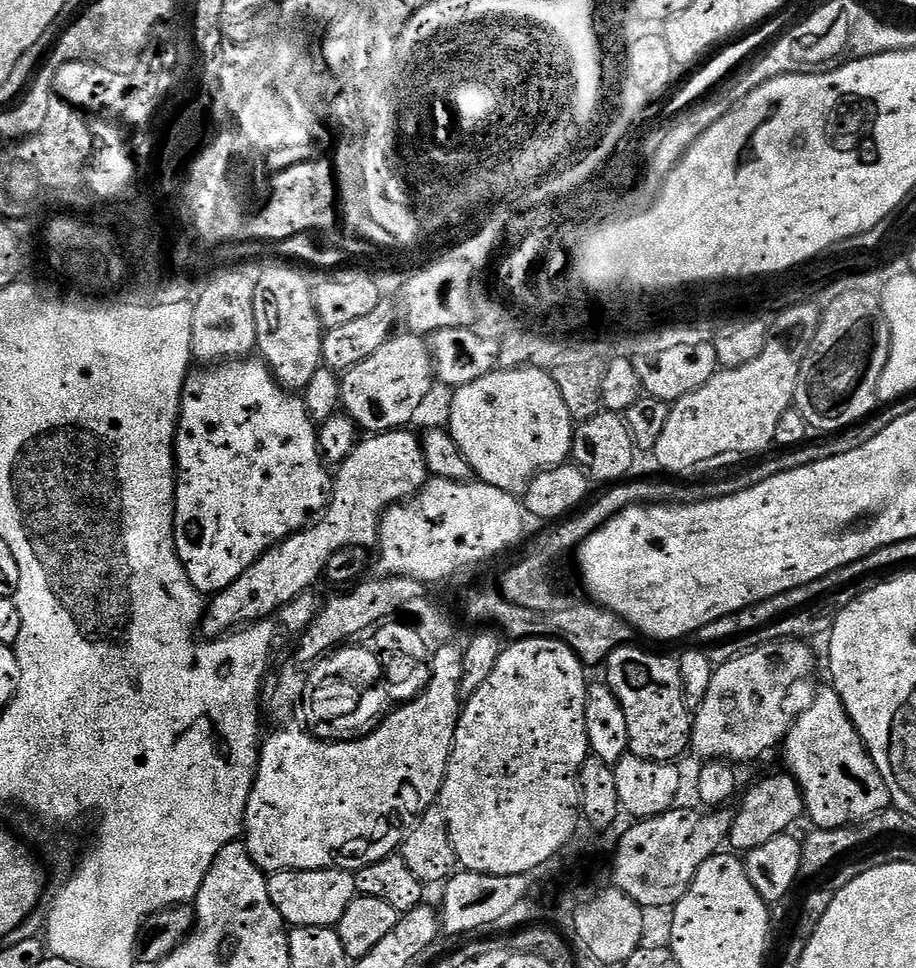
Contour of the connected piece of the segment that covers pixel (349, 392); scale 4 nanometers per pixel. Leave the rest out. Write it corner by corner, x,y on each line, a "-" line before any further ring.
409,330
404,334
405,336
399,334
389,336
378,346
378,350
374,350
374,354
370,354
370,358
358,362
343,373
340,382
340,402
343,411
354,421
357,429
364,431
365,428
365,433
390,432
411,425
414,410
418,409
434,385
434,363
429,341
423,335
416,335

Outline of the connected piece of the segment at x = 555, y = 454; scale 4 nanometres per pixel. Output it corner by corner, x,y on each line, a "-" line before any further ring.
529,366
500,368
478,377
476,381
457,387
452,393
447,429
452,433
458,450
481,484
498,486
498,490
513,494
527,487
532,475
545,468
557,468
571,455
574,421
558,386
554,386
551,371

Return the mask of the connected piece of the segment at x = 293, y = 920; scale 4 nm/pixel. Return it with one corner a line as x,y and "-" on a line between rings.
323,868
301,872
273,872
268,876
270,902
282,914
285,925
292,928
335,928
340,923
346,906
356,895
356,877
347,868

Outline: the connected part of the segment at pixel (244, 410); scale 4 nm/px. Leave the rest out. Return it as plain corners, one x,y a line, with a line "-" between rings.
229,358
211,366
196,366
184,380
184,392
180,395
180,421
176,424
176,505
174,506
174,542
176,553
190,578
192,585
202,594
215,594
229,588
258,557
273,548
279,540
293,536
305,527
317,514
324,511
330,495
330,472
320,454
318,428
308,408
299,395
287,391
279,384
259,358

